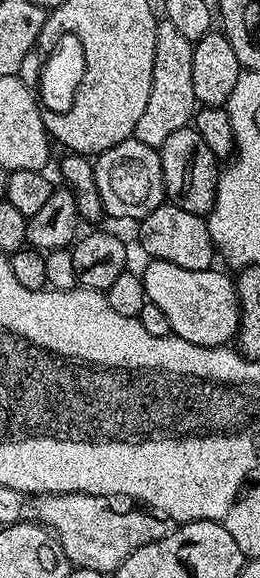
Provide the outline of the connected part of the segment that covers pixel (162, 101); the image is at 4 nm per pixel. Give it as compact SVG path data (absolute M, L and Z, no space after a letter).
M162 19L156 31L156 59L152 67L152 95L148 95L148 107L136 123L133 140L161 147L168 135L187 128L193 122L196 102L192 91L192 51L194 42L184 39L175 25Z

